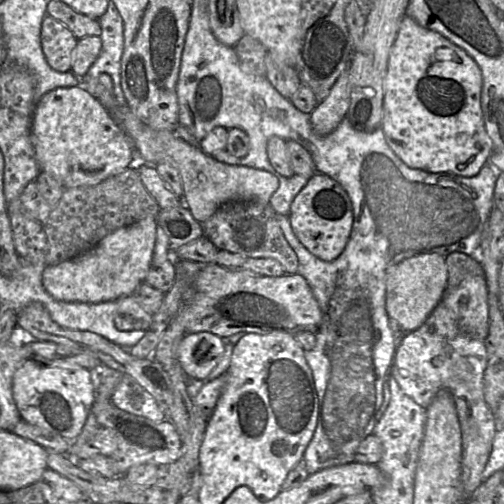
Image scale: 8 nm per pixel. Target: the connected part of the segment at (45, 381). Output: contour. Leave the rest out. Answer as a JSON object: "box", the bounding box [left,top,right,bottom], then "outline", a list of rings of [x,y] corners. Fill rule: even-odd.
{"box":[13,359,95,441],"outline":[[[26,359],[13,377],[13,399],[25,422],[73,441],[81,433],[95,401],[90,371],[84,367],[48,367]]]}

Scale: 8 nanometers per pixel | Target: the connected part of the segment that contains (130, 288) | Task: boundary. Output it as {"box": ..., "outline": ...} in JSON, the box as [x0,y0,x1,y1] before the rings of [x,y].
{"box":[42,218,156,303],"outline":[[[145,218],[108,234],[88,251],[57,265],[46,265],[42,274],[45,290],[56,300],[101,303],[132,295],[145,281],[151,267],[156,220]]]}

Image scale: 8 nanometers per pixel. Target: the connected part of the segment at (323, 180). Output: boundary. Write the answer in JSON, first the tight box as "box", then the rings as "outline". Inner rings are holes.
{"box":[288,173,353,262],"outline":[[[316,173],[291,203],[288,219],[300,243],[316,258],[331,262],[340,256],[348,242],[353,224],[352,204],[339,183]]]}

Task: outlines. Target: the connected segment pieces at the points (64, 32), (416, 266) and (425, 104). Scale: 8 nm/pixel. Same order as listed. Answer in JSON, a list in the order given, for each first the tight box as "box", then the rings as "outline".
[{"box":[41,15,78,72],"outline":[[[46,15],[41,26],[41,46],[48,64],[58,72],[68,72],[78,39],[61,22]]]},{"box":[386,254,447,332],"outline":[[[418,254],[390,266],[387,271],[386,310],[389,318],[405,332],[418,329],[443,298],[447,285],[445,258],[438,254]]]},{"box":[381,15,492,177],"outline":[[[405,15],[400,23],[396,39],[389,53],[387,73],[384,79],[381,130],[388,147],[407,167],[411,169],[422,170],[429,173],[451,173],[462,177],[475,176],[483,166],[488,165],[492,148],[492,143],[486,133],[483,121],[480,103],[481,88],[481,71],[476,62],[464,50],[451,43],[442,35],[421,27],[412,18]]]}]

